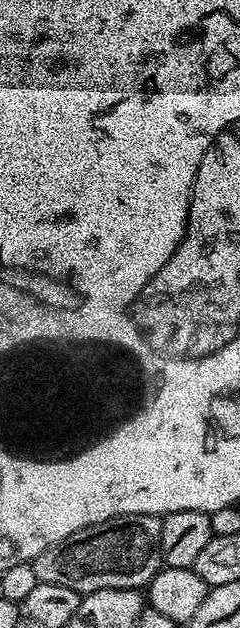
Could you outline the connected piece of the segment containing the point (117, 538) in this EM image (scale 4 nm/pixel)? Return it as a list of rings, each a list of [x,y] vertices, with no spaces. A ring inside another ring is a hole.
[[[125,514],[119,518],[113,518],[107,522],[100,524],[92,524],[88,528],[84,528],[80,532],[76,532],[72,536],[68,536],[68,540],[64,540],[60,544],[56,544],[52,548],[48,548],[44,552],[40,552],[40,556],[36,556],[32,563],[36,576],[40,582],[44,584],[61,584],[64,588],[72,588],[77,594],[91,594],[92,592],[100,592],[100,588],[124,588],[125,590],[142,590],[149,587],[150,582],[158,575],[158,571],[163,569],[162,549],[160,548],[160,528],[162,527],[162,518],[156,514]]]

